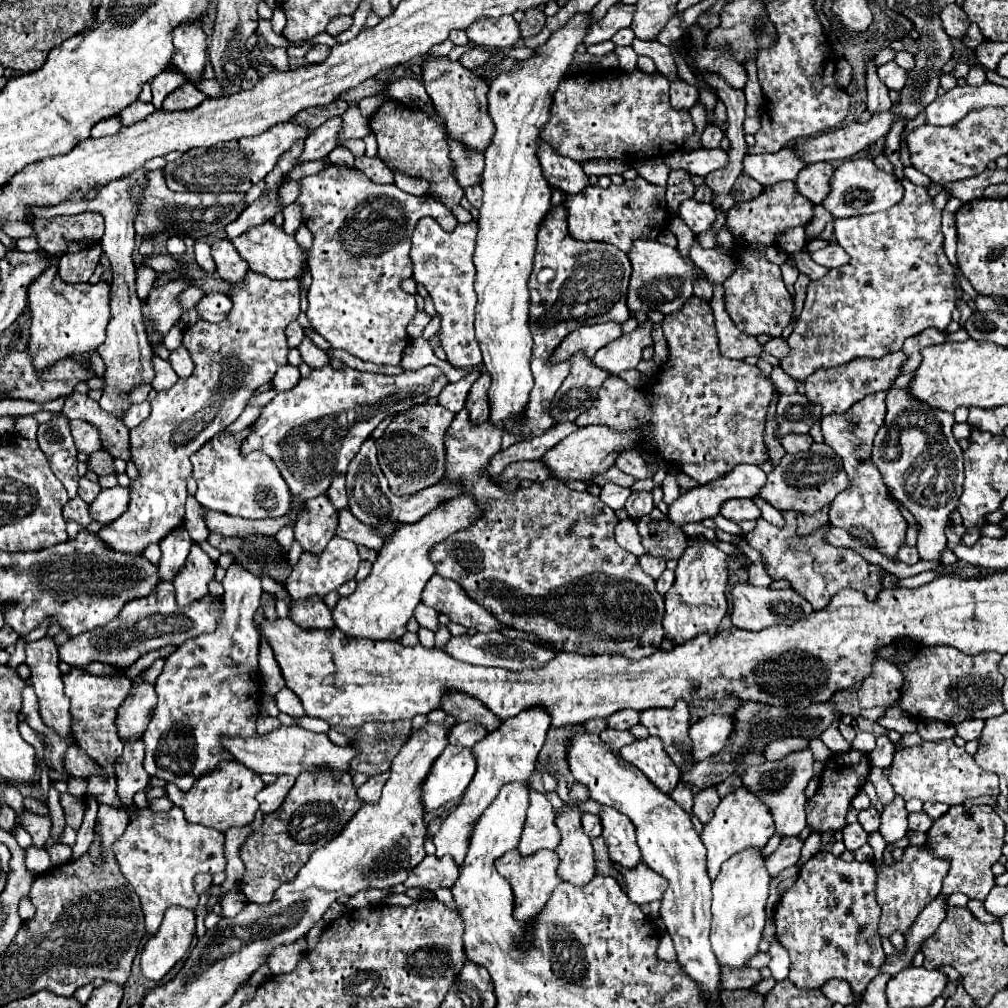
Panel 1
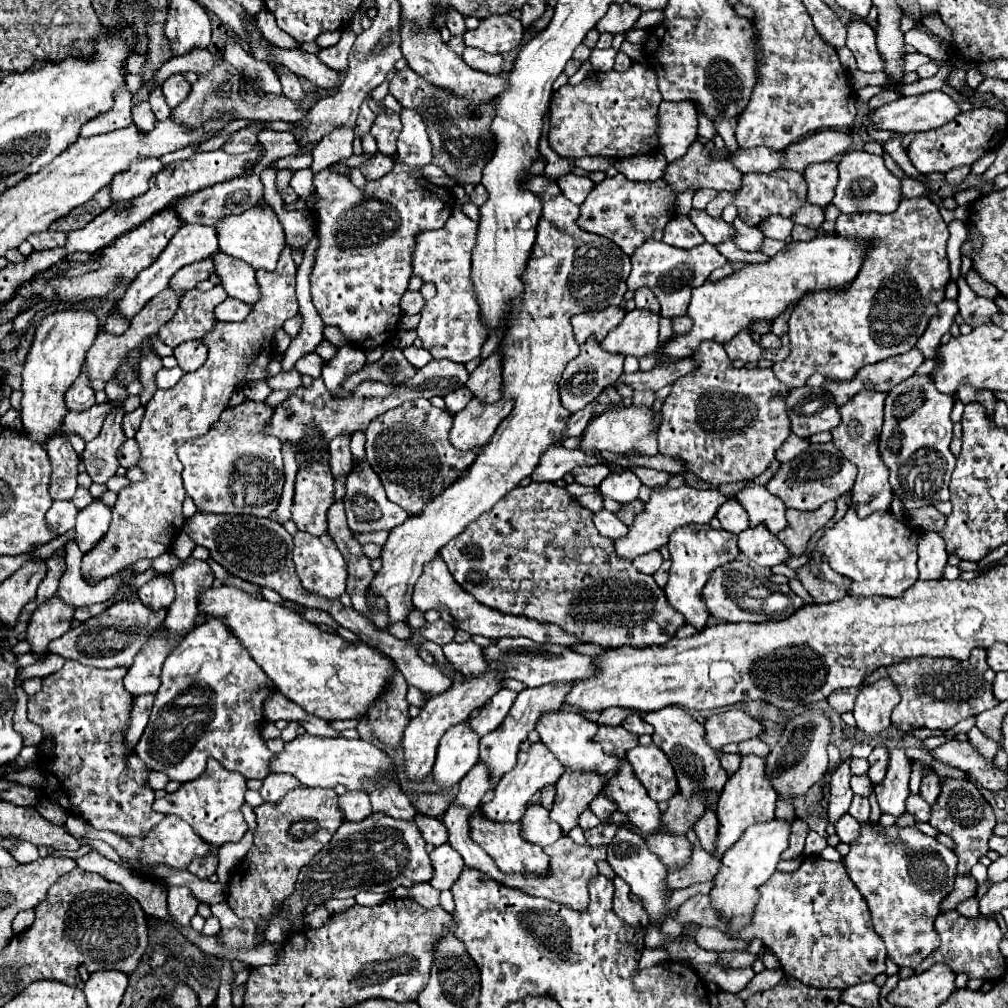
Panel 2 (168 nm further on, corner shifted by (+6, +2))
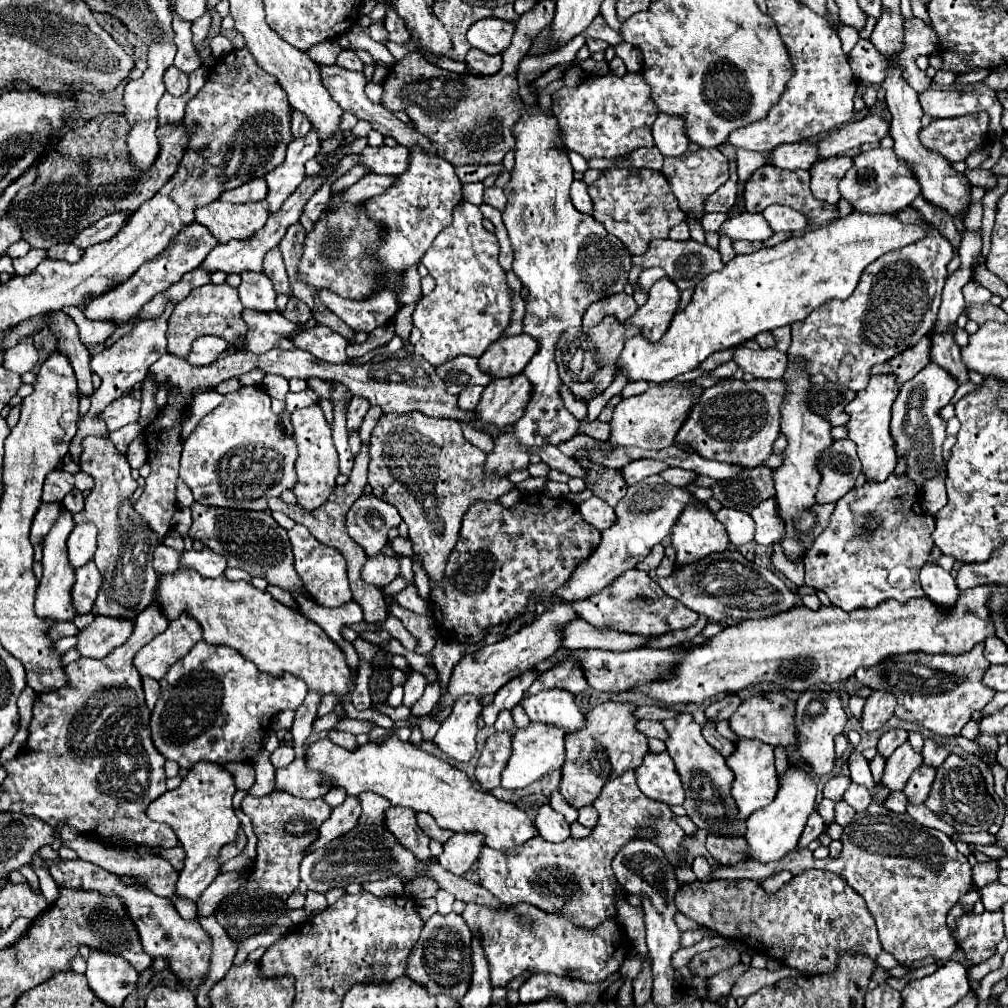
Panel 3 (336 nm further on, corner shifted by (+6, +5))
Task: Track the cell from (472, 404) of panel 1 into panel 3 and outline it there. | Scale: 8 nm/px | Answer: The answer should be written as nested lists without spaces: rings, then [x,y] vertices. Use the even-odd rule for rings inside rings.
[[[527,334],[499,338],[479,358],[479,366],[481,370],[485,370],[485,374],[493,378],[519,376],[527,366],[529,358],[535,354],[535,350],[537,350],[537,342]]]

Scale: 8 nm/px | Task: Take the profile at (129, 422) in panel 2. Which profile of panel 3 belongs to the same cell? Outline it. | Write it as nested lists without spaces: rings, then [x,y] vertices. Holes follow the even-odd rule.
[[[135,422],[135,424],[129,424],[129,426],[123,426],[121,430],[117,432],[111,432],[109,438],[113,440],[113,444],[117,446],[119,452],[125,452],[127,446],[133,442],[133,438],[137,438],[141,434],[141,424]]]

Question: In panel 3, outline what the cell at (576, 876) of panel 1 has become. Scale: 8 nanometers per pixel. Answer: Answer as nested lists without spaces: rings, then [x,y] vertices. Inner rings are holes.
[[[605,702],[587,712],[587,726],[565,736],[565,764],[561,778],[561,796],[569,806],[581,810],[583,806],[593,804],[603,784],[621,776],[625,770],[633,770],[643,762],[643,756],[649,752],[647,736],[635,730],[637,718],[633,716],[635,704],[615,704]]]

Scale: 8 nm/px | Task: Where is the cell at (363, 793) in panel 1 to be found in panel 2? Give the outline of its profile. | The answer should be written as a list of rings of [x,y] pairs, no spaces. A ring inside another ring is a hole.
[[[353,791],[339,797],[339,809],[343,811],[345,821],[363,821],[371,815],[371,801],[365,791]]]

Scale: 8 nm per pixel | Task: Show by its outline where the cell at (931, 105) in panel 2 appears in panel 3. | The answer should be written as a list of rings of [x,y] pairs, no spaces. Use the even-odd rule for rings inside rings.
[[[979,86],[975,92],[955,92],[951,88],[947,90],[927,90],[919,96],[919,104],[923,108],[923,114],[931,116],[933,120],[939,118],[955,118],[975,112],[987,112],[991,116],[991,134],[999,138],[1003,134],[1003,128],[999,124],[1001,118],[1001,102],[997,100],[995,90],[987,86]]]

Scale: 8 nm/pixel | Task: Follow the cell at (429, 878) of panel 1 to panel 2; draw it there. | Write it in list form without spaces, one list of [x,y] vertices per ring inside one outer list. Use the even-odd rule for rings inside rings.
[[[445,843],[445,845],[437,847],[429,857],[431,857],[433,869],[435,869],[433,881],[429,881],[429,883],[439,891],[451,889],[451,885],[459,879],[461,869],[465,867],[461,855],[449,843]]]

